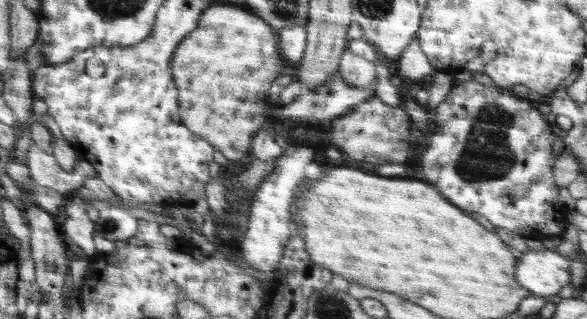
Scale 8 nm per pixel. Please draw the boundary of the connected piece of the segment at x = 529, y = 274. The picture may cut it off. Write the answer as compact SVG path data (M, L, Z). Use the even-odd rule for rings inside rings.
M549 249L528 250L515 263L515 281L531 296L558 299L558 294L571 280L570 261Z

